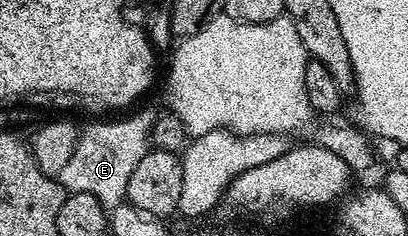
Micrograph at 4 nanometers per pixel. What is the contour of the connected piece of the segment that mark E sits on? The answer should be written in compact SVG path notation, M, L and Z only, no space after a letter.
M135 115L132 119L115 119L112 123L95 123L92 127L87 128L84 126L75 146L73 157L69 157L65 169L61 169L61 173L57 176L63 185L64 192L89 193L93 197L97 197L97 201L101 201L101 205L108 209L122 205L127 197L129 176L133 174L133 169L137 169L137 161L141 161L141 157L145 157L145 153L149 149L152 122L152 116Z

